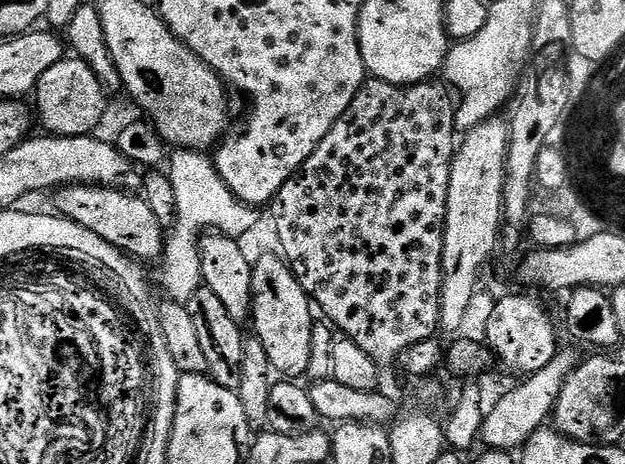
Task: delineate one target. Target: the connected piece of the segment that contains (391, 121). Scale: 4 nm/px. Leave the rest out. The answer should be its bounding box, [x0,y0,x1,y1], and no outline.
[270,77,458,368]

